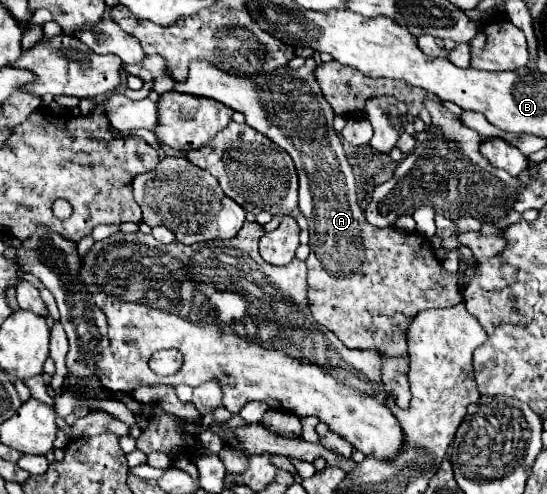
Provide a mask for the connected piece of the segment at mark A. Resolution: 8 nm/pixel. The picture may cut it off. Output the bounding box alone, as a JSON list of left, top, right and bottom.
[176,57,462,357]

